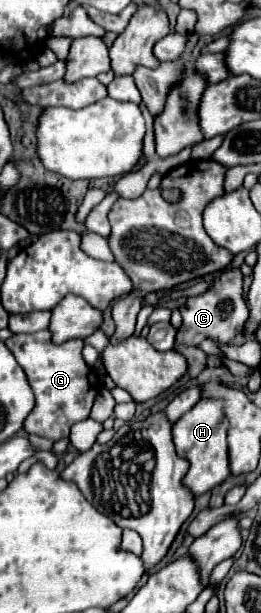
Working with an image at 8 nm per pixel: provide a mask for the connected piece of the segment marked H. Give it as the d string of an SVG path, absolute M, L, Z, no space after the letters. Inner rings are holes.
M202 398L188 414L184 414L174 426L172 426L172 440L176 446L176 454L184 460L188 460L190 468L186 476L182 478L182 484L192 492L192 496L202 496L214 486L222 484L228 476L228 448L226 448L226 432L228 424L224 422L224 414L216 400Z

